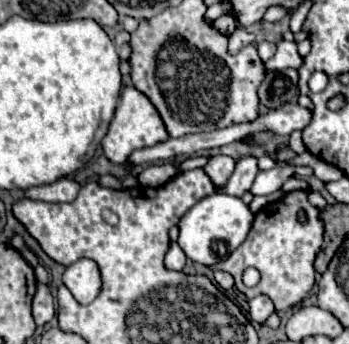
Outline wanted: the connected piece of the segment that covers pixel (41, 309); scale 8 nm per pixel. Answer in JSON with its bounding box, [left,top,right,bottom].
[32,285,54,327]

